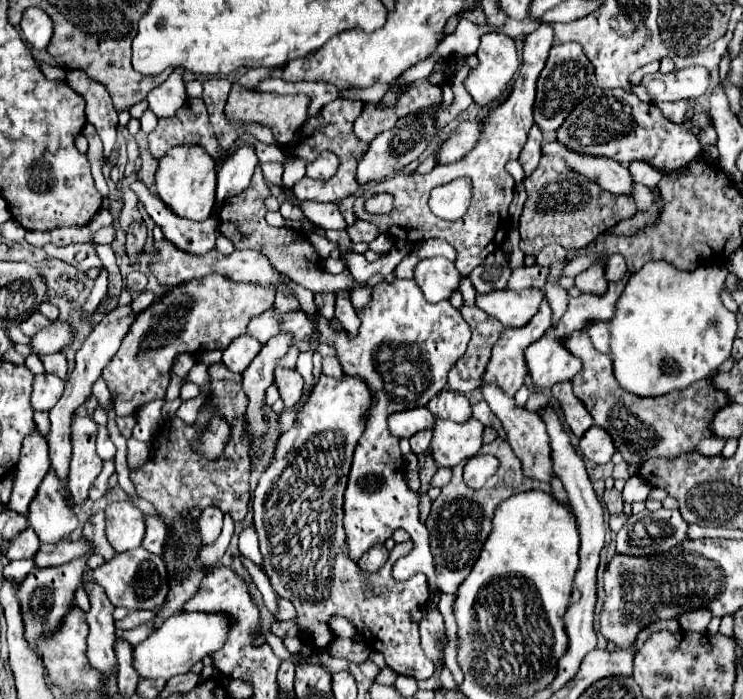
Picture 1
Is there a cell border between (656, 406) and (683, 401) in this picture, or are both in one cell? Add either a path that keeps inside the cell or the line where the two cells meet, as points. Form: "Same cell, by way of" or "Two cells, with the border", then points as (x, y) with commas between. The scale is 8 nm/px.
Same cell, by way of (672, 414)

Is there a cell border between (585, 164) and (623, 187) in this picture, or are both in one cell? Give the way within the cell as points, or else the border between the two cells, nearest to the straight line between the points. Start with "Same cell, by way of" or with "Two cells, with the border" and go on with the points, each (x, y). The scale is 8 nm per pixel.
Same cell, by way of (605, 169)

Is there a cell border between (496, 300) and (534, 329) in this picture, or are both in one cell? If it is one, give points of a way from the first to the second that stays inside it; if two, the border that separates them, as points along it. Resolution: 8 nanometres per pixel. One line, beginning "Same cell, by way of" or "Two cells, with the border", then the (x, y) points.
Two cells, with the border (506, 328), (521, 328), (527, 325), (527, 323), (529, 323), (529, 321), (538, 313), (540, 304), (542, 303), (542, 300), (545, 298)

